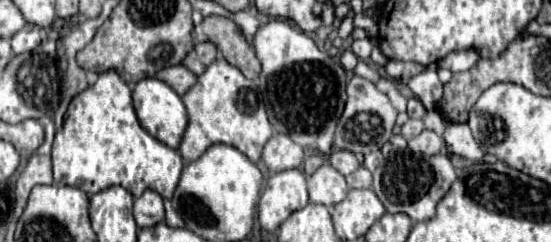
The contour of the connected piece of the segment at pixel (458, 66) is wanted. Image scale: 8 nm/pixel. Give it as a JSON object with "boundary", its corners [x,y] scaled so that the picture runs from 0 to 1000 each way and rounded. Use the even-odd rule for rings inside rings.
{"boundary":[[[817,215],[806,248],[795,256],[795,281],[813,281],[820,298],[846,298],[868,248],[871,231],[864,231],[864,215]]]}

